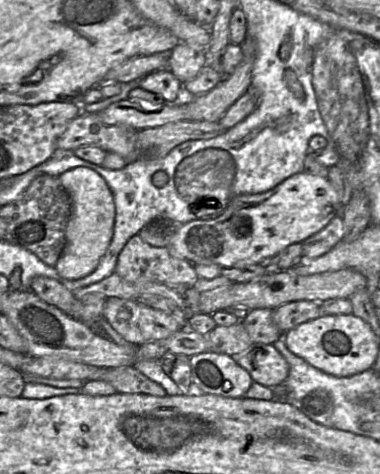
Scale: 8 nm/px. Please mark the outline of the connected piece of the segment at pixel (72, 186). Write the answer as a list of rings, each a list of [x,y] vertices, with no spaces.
[[[76,167],[59,176],[71,198],[71,217],[66,228],[66,244],[54,266],[66,280],[78,280],[91,274],[105,254],[113,235],[115,206],[106,181],[88,167]]]

